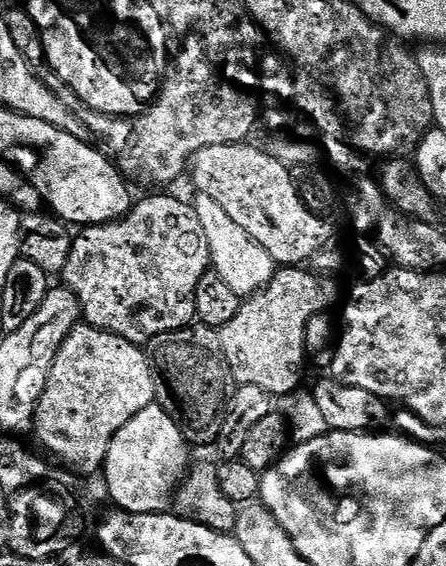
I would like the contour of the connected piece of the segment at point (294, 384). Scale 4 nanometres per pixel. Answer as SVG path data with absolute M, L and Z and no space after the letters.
M280 266L270 278L265 288L259 288L241 303L238 314L226 322L226 326L218 329L222 354L228 363L229 377L237 385L259 386L266 390L273 398L281 398L297 391L301 387L300 371L304 368L306 357L306 326L310 318L331 313L336 299L340 296L340 288L335 284L333 277L321 274L304 266Z

